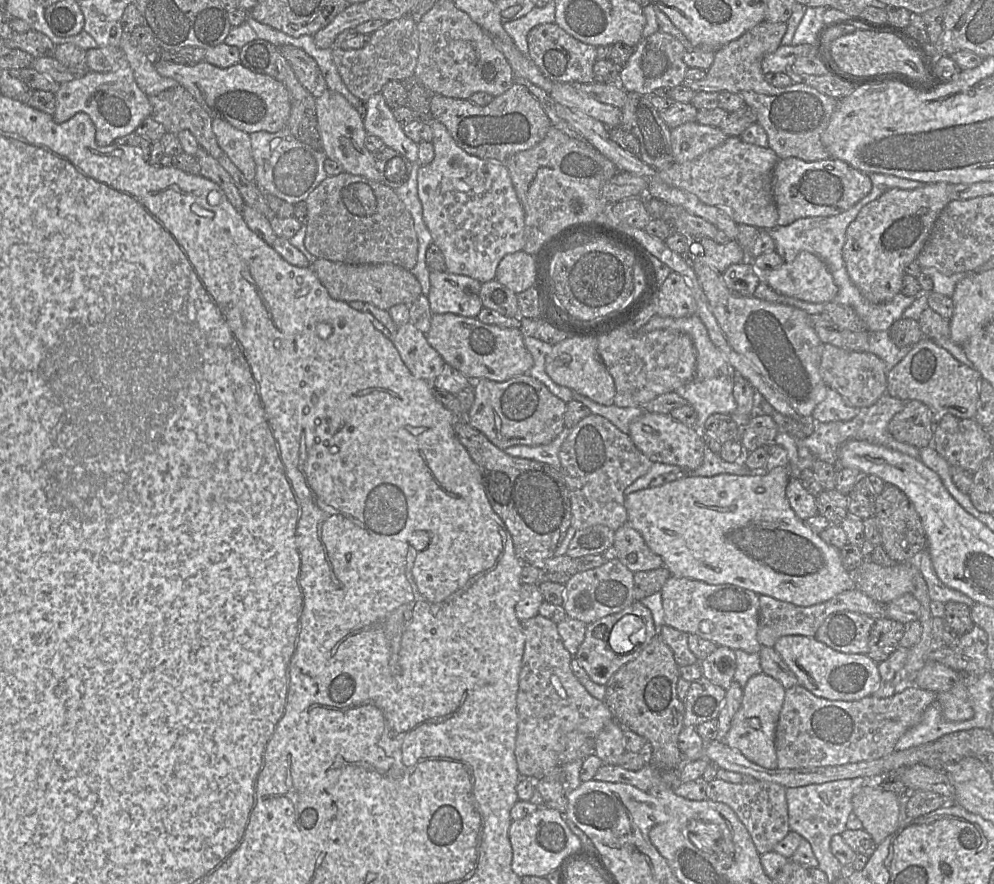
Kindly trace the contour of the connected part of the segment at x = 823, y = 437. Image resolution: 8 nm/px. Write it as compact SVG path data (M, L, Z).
M885 393L873 405L859 409L857 415L849 421L816 423L814 432L806 438L797 439L797 444L805 446L816 459L834 464L835 466L839 448L850 440L867 441L872 444L882 445L919 459L920 449L897 441L888 431L891 419L895 414L903 410L905 403L905 401Z

